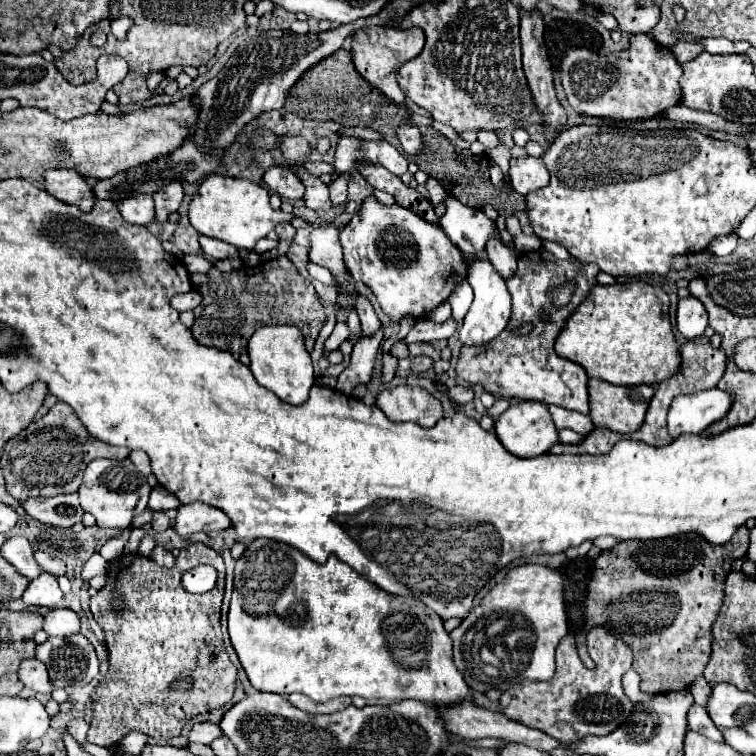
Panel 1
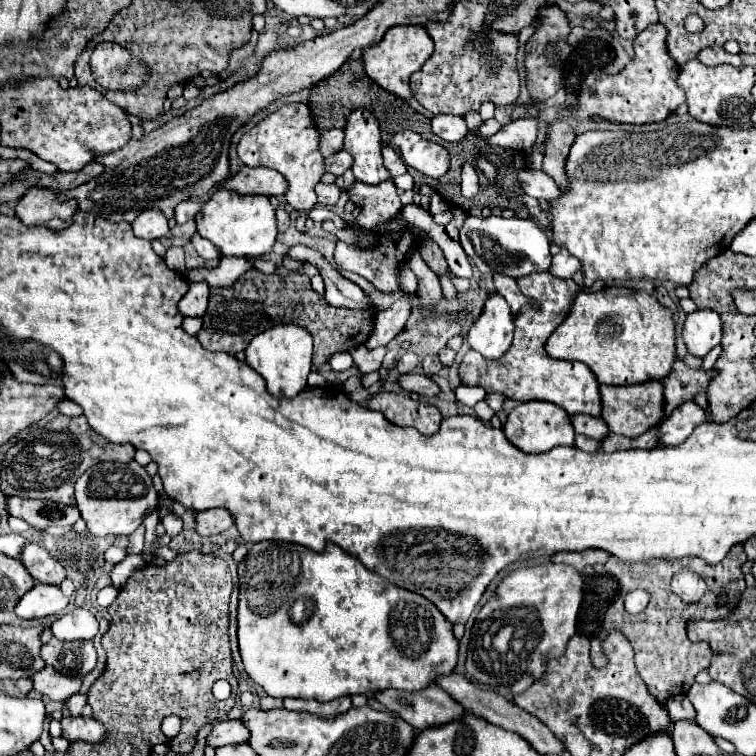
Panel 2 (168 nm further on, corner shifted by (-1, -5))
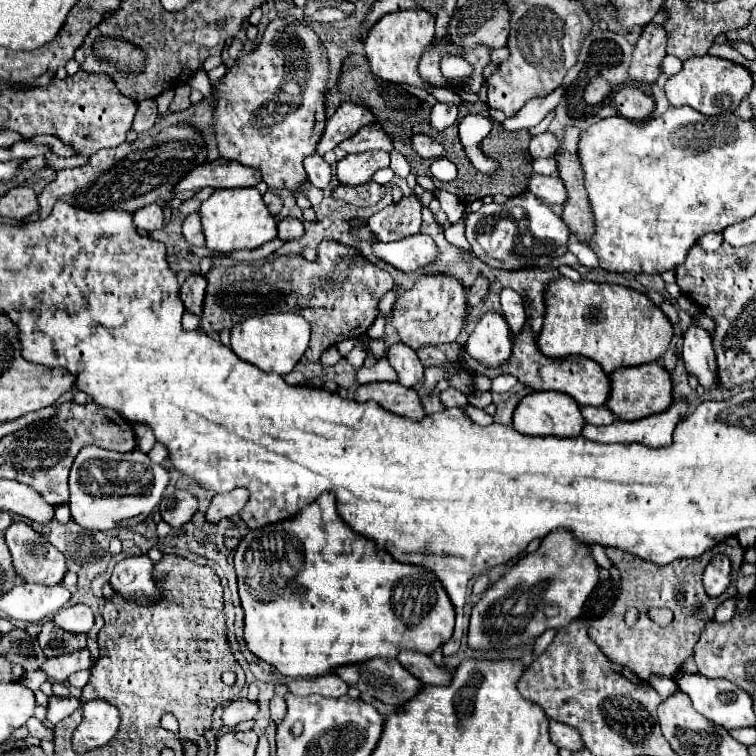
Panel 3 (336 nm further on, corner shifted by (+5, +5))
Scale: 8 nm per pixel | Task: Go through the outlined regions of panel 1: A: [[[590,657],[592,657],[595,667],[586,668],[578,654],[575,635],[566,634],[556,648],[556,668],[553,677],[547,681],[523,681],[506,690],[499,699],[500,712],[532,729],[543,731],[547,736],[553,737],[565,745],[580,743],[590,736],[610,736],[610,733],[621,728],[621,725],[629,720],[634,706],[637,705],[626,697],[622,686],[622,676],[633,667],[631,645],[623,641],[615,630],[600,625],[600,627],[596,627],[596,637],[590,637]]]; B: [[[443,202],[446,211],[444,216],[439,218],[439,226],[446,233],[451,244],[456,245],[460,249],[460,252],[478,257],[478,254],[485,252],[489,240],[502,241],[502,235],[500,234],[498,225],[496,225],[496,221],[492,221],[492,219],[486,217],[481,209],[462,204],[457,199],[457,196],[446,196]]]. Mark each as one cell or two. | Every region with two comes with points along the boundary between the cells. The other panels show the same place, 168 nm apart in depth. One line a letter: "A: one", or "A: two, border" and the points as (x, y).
A: one
B: one

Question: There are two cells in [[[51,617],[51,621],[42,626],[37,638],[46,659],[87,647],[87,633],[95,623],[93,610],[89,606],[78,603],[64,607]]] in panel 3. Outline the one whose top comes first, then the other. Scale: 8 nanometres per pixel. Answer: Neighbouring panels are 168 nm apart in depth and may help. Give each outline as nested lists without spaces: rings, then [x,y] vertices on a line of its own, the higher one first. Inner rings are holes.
[[[85,603],[64,607],[51,617],[51,621],[58,628],[74,633],[89,633],[95,623],[93,610]]]
[[[53,621],[45,622],[37,639],[46,659],[87,647],[87,633],[68,632],[58,628]]]

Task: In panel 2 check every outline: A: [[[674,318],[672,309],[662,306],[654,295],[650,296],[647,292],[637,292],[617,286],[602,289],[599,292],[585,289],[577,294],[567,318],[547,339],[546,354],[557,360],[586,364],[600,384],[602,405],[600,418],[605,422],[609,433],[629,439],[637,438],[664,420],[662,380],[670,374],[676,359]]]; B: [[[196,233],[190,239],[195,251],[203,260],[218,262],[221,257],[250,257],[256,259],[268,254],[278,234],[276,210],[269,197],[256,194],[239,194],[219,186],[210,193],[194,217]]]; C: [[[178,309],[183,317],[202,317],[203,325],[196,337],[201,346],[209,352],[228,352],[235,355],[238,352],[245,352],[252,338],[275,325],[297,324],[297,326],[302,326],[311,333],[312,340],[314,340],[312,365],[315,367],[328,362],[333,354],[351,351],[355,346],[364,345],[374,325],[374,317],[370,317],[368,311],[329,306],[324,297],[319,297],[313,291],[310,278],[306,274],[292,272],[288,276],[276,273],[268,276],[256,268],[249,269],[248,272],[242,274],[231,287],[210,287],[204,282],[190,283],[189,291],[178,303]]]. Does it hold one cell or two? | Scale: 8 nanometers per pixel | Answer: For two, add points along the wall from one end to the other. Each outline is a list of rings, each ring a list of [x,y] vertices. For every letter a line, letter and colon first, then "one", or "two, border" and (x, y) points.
A: two, border (661, 381), (648, 379), (642, 383), (631, 385), (600, 385)
B: two, border (195, 233), (209, 240), (222, 256)
C: two, border (210, 287), (207, 307), (202, 317)

